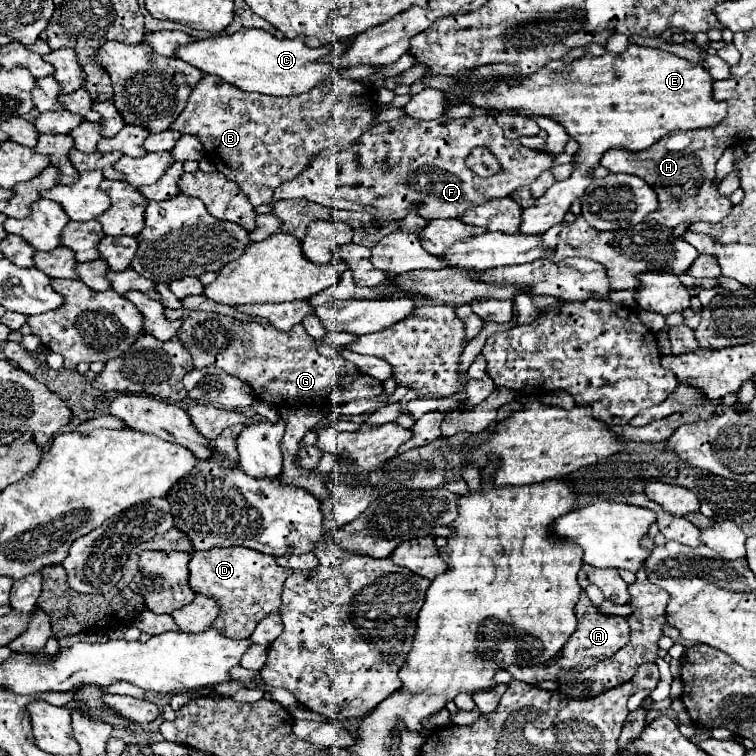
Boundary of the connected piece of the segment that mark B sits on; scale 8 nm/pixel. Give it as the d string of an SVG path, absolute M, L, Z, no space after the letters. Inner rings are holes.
M204 76L202 82L192 90L184 112L172 122L170 130L180 134L192 134L200 140L204 154L210 162L214 162L216 170L222 172L228 180L236 182L244 196L250 200L252 206L272 204L274 188L282 182L296 178L308 160L322 152L324 148L346 150L350 148L374 120L372 108L376 104L374 90L370 84L362 84L358 80L338 80L334 84L318 84L306 94L298 96L266 96L256 92L242 92L236 86L228 86L222 78Z

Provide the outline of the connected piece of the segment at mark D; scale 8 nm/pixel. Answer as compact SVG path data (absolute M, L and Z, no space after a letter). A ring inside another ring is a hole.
M212 548L190 554L188 584L196 594L210 596L218 602L220 614L212 626L220 634L228 638L248 638L266 614L280 610L282 588L292 570L280 568L274 562L266 564L266 560L274 558L250 548Z

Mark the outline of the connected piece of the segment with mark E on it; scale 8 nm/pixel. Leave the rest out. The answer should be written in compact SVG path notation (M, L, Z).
M630 44L626 52L612 54L606 52L604 56L586 54L584 58L570 64L564 70L548 70L540 68L538 72L516 78L518 84L508 86L508 66L506 64L492 64L482 66L478 70L466 72L464 76L454 76L454 84L444 90L446 106L470 104L472 108L484 108L488 112L512 112L518 116L546 116L558 122L570 138L580 144L580 152L574 156L578 166L598 166L600 158L610 148L626 148L632 152L646 150L660 138L676 130L696 130L696 128L710 128L722 122L726 116L726 102L716 102L712 98L712 76L700 66L690 64L684 58L678 58L666 50L658 48L644 48Z

